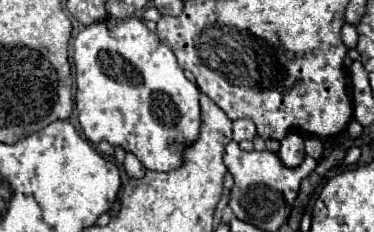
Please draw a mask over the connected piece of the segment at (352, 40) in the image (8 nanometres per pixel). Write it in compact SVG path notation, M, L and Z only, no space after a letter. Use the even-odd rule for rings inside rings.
M345 22L345 26L343 26L343 30L341 30L341 40L345 42L347 48L355 48L355 46L357 46L358 32L351 24L347 24L347 22Z

